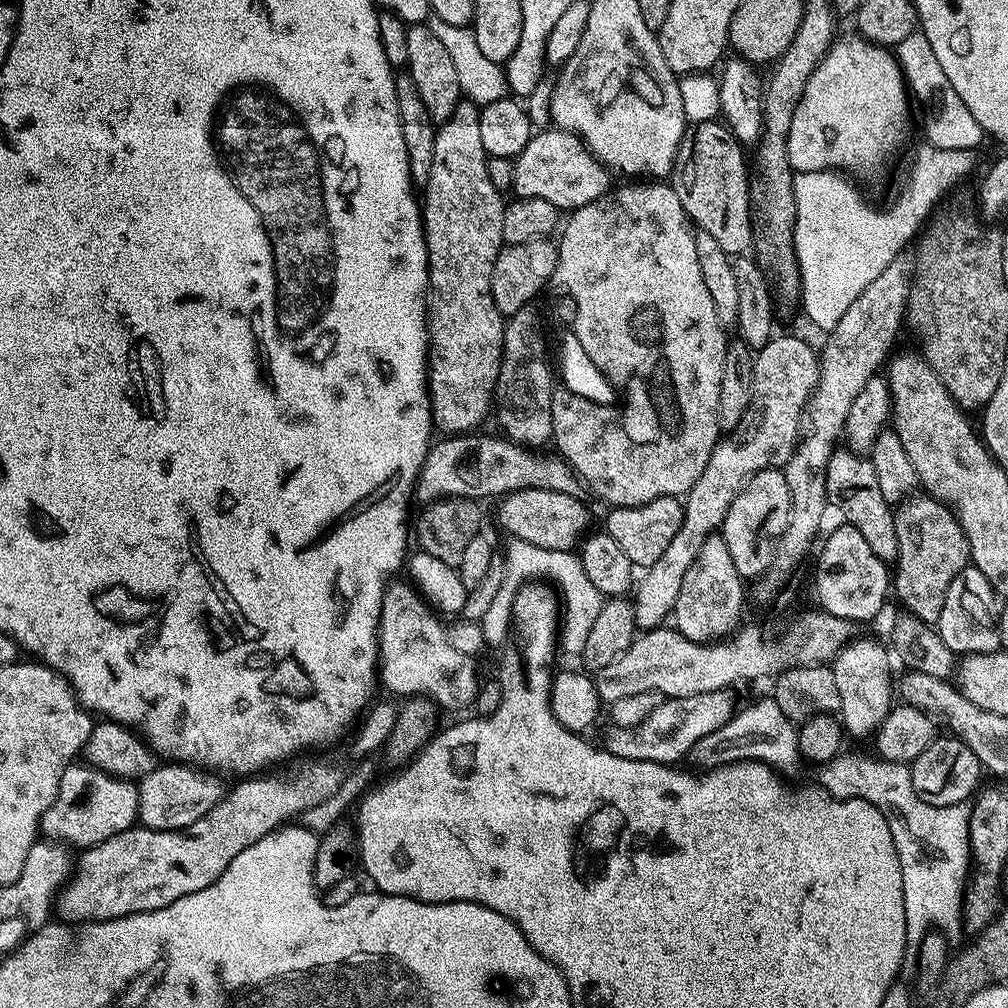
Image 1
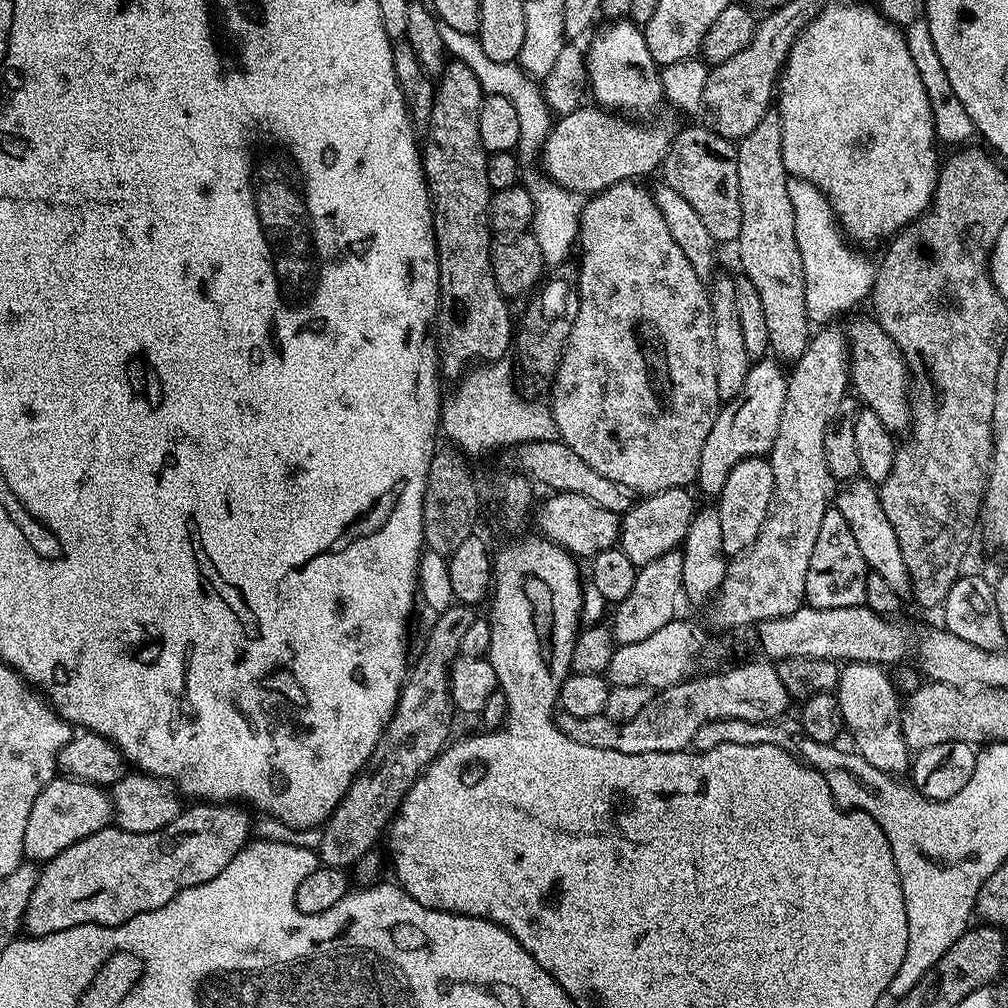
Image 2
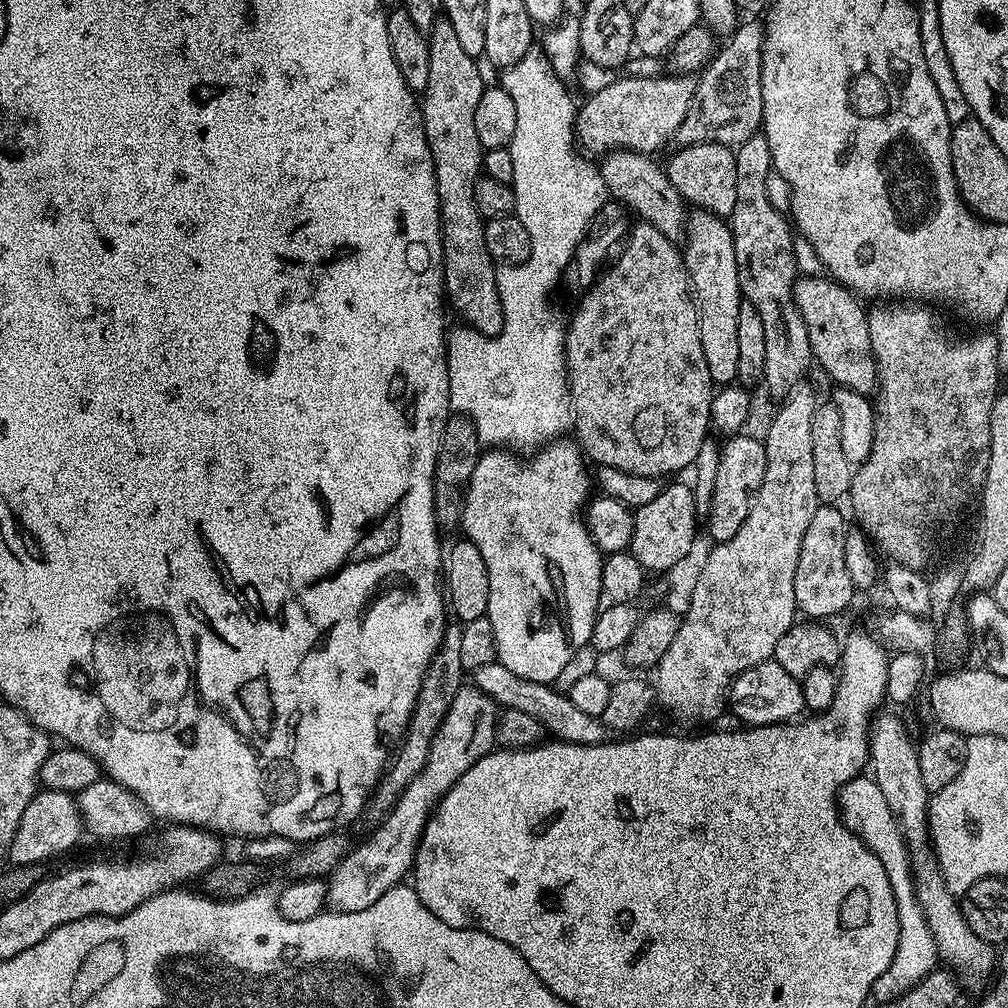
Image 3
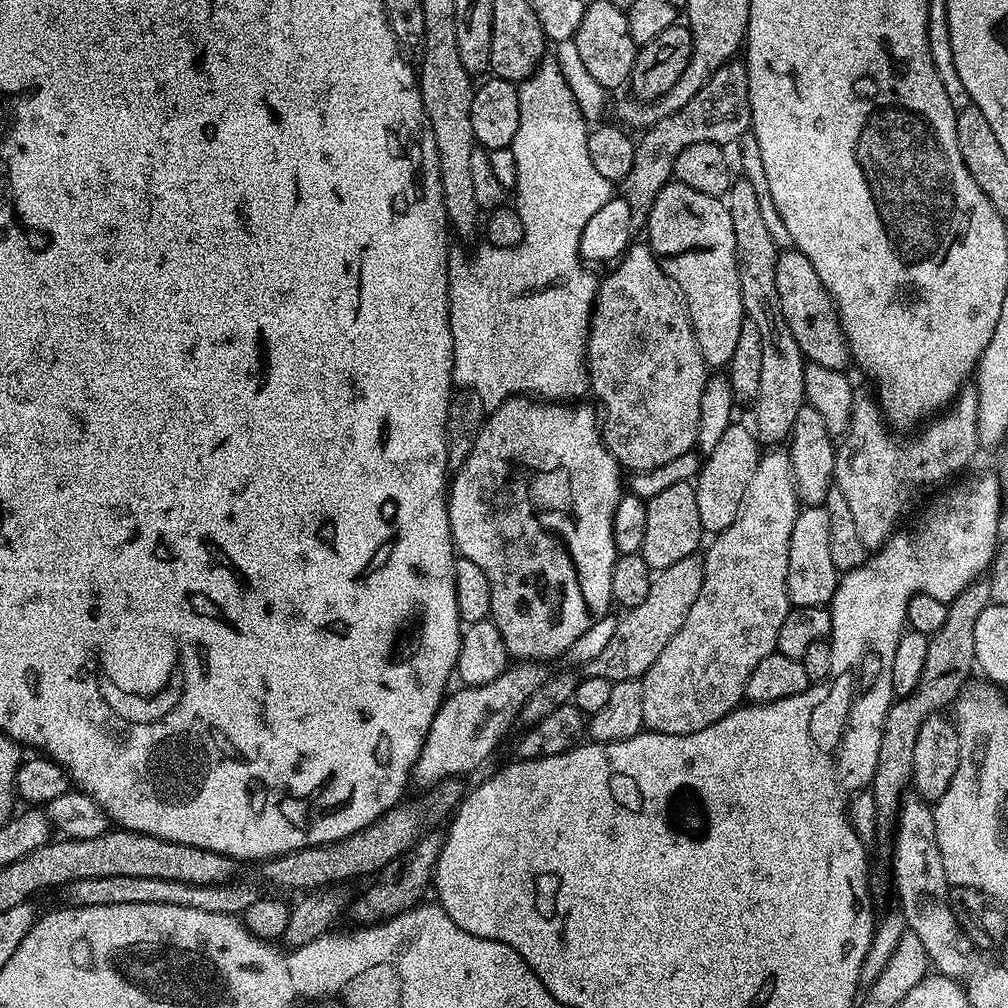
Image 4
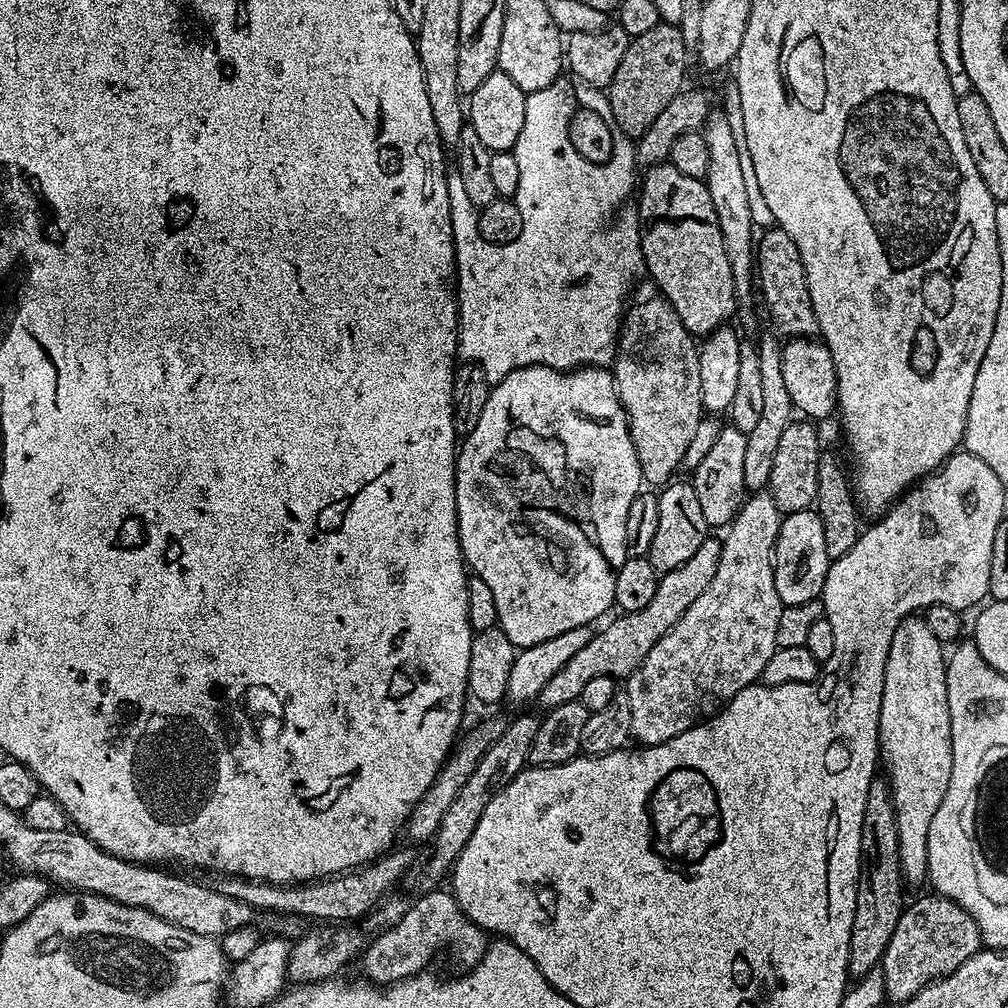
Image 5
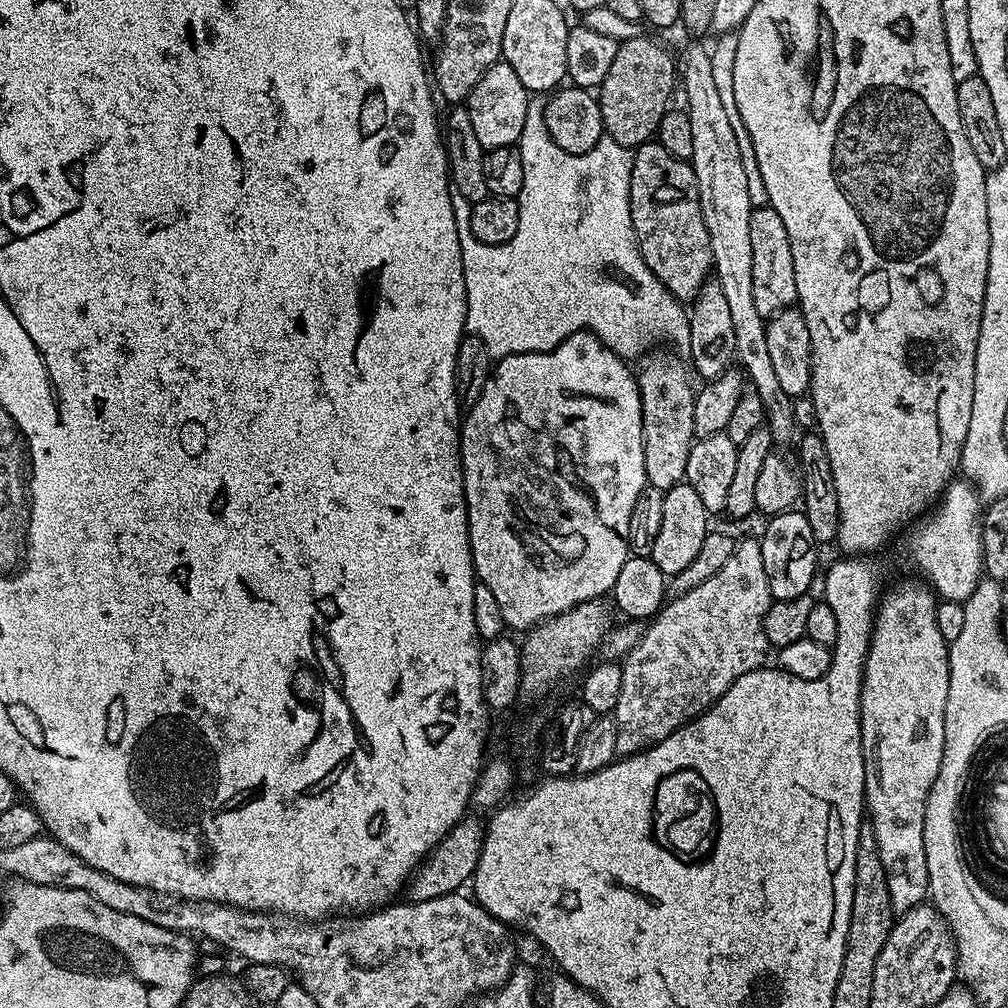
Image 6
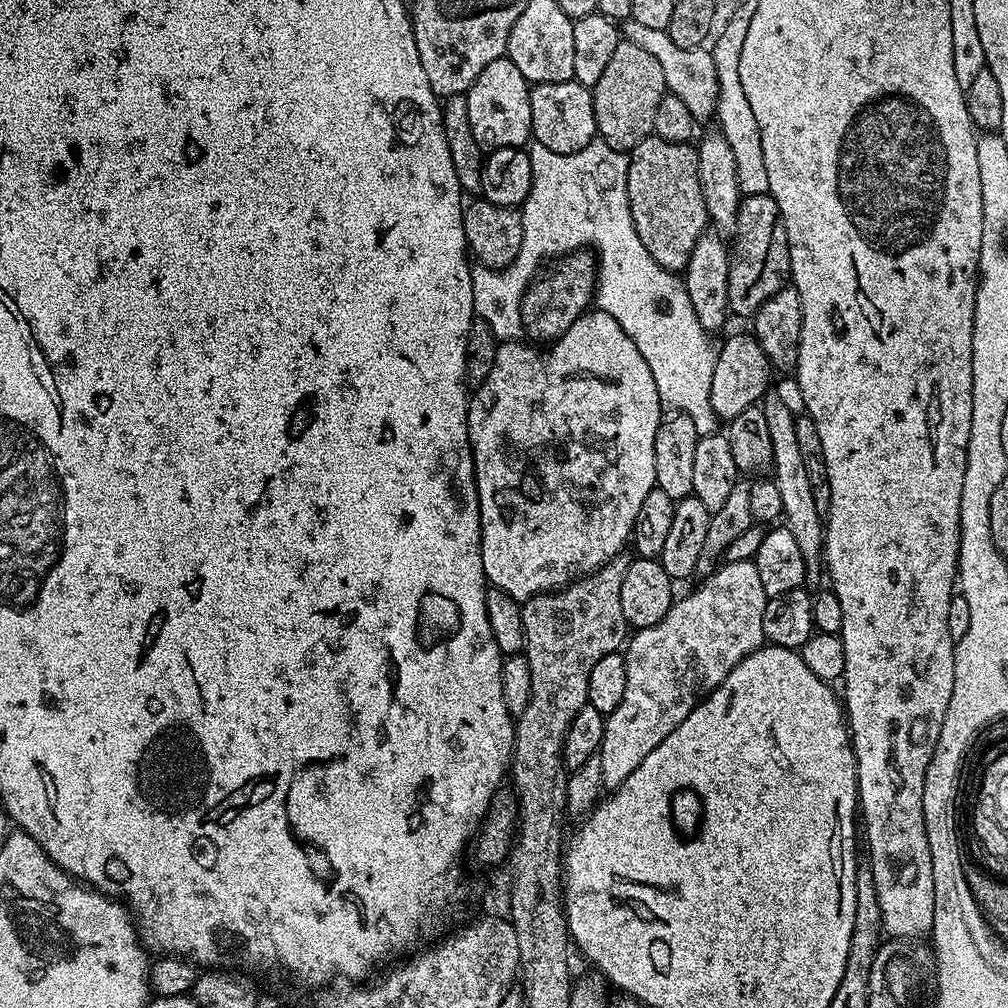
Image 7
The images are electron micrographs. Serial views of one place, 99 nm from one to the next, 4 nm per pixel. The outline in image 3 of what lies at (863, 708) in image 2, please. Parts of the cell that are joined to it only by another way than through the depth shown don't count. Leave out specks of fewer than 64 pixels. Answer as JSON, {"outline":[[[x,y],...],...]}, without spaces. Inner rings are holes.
{"outline":[[[883,712],[873,719],[872,727],[868,729],[870,775],[876,782],[879,799],[881,796],[885,806],[896,815],[900,832],[908,843],[908,852],[912,855],[912,884],[916,887],[916,900],[924,911],[924,920],[928,923],[928,932],[932,935],[933,942],[936,943],[936,952],[949,964],[945,964],[949,969],[961,968],[965,982],[976,988],[984,979],[987,981],[990,973],[997,967],[997,953],[979,931],[976,933],[968,925],[970,920],[965,909],[956,905],[957,893],[944,881],[928,834],[930,793],[926,782],[922,782],[920,753],[914,740],[912,744],[908,737],[903,722],[894,713]]]}

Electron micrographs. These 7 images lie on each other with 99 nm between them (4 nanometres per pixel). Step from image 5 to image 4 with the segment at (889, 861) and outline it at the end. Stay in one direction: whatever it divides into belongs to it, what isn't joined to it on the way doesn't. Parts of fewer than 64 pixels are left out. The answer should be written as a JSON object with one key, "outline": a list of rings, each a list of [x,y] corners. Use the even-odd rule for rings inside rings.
{"outline":[[[987,578],[976,580],[958,598],[947,601],[946,622],[935,634],[928,637],[926,662],[916,687],[901,695],[886,714],[882,730],[882,746],[878,746],[878,766],[870,785],[872,810],[874,813],[874,832],[877,837],[891,837],[896,830],[896,819],[900,813],[900,803],[904,801],[909,789],[914,766],[914,742],[918,742],[918,730],[927,716],[937,715],[944,707],[951,705],[959,697],[962,689],[969,683],[968,675],[976,668],[974,650],[974,626],[982,610],[992,603],[990,582]]]}

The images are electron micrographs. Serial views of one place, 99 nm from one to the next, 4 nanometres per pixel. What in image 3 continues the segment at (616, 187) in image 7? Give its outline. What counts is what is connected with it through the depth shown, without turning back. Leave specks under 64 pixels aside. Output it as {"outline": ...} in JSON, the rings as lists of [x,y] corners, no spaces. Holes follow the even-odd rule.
{"outline":[[[533,46],[526,54],[522,54],[522,58],[518,58],[518,62],[514,62],[514,66],[503,69],[499,76],[499,87],[510,94],[518,117],[510,145],[514,158],[511,186],[516,192],[514,215],[522,222],[522,226],[526,226],[526,234],[530,234],[530,258],[521,264],[506,264],[496,269],[498,298],[502,302],[504,319],[502,330],[497,336],[484,336],[467,326],[459,326],[447,333],[450,409],[474,422],[474,430],[478,430],[481,445],[512,448],[530,446],[531,449],[539,450],[567,433],[564,431],[567,428],[569,431],[574,424],[568,391],[568,363],[564,357],[566,320],[552,309],[552,291],[560,275],[569,271],[576,248],[588,232],[588,223],[599,214],[604,203],[609,203],[610,197],[606,182],[602,182],[599,167],[578,147],[577,101],[572,101],[568,93],[569,85],[556,76],[543,51]]]}

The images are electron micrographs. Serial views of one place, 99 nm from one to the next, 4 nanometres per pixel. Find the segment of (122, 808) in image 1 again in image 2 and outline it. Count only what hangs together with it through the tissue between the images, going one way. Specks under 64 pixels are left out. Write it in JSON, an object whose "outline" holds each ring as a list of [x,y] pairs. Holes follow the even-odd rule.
{"outline":[[[57,778],[51,780],[38,794],[34,802],[34,810],[30,810],[30,822],[26,822],[26,838],[24,839],[24,855],[32,862],[47,862],[53,860],[62,850],[74,846],[74,842],[82,842],[91,832],[97,832],[109,827],[113,819],[112,802],[109,793],[99,784],[90,784],[87,780]]]}

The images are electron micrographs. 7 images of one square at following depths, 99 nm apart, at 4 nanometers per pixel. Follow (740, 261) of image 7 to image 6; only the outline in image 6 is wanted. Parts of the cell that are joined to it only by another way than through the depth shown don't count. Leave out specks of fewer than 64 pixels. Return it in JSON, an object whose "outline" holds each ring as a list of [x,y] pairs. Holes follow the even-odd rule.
{"outline":[[[756,206],[752,209],[750,236],[753,246],[754,303],[758,306],[759,314],[771,318],[777,312],[793,307],[798,300],[790,234],[786,234],[786,225],[771,206]]]}

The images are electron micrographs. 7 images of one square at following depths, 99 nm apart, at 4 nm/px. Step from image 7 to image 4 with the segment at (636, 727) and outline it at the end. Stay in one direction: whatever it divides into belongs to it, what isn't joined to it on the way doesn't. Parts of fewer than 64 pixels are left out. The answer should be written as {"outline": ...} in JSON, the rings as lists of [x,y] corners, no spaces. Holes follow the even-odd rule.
{"outline":[[[765,451],[754,470],[754,478],[750,478],[750,486],[746,486],[746,494],[742,494],[738,518],[730,522],[725,532],[715,533],[713,540],[716,541],[709,546],[708,553],[703,553],[702,590],[698,590],[698,598],[694,601],[694,606],[690,606],[690,614],[686,614],[682,630],[678,630],[678,634],[674,634],[674,638],[666,642],[666,650],[662,650],[658,658],[654,658],[654,666],[650,666],[650,670],[646,670],[640,680],[645,729],[667,736],[694,734],[698,730],[706,730],[706,726],[718,722],[735,708],[741,707],[745,699],[744,687],[750,674],[754,674],[754,666],[758,666],[762,658],[776,651],[778,630],[782,627],[782,621],[790,607],[790,530],[794,530],[794,522],[801,507],[800,498],[796,494],[796,483],[792,480],[792,463],[787,451]]]}

